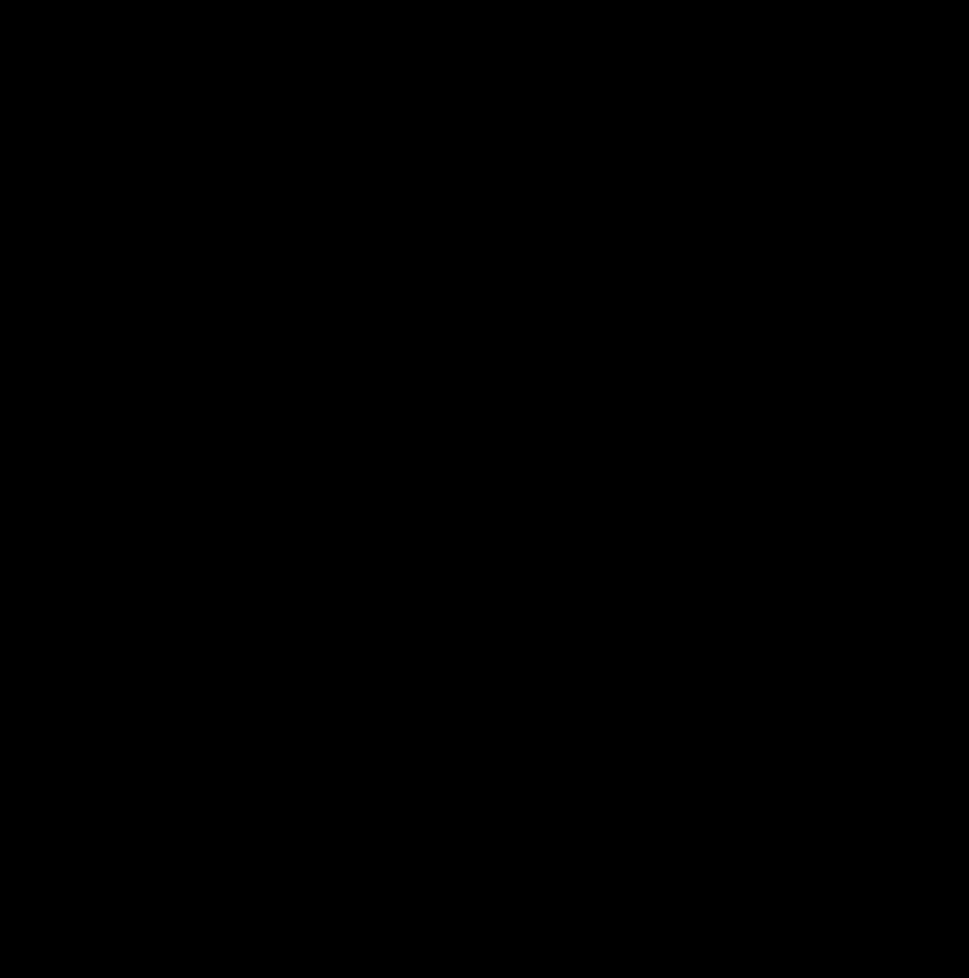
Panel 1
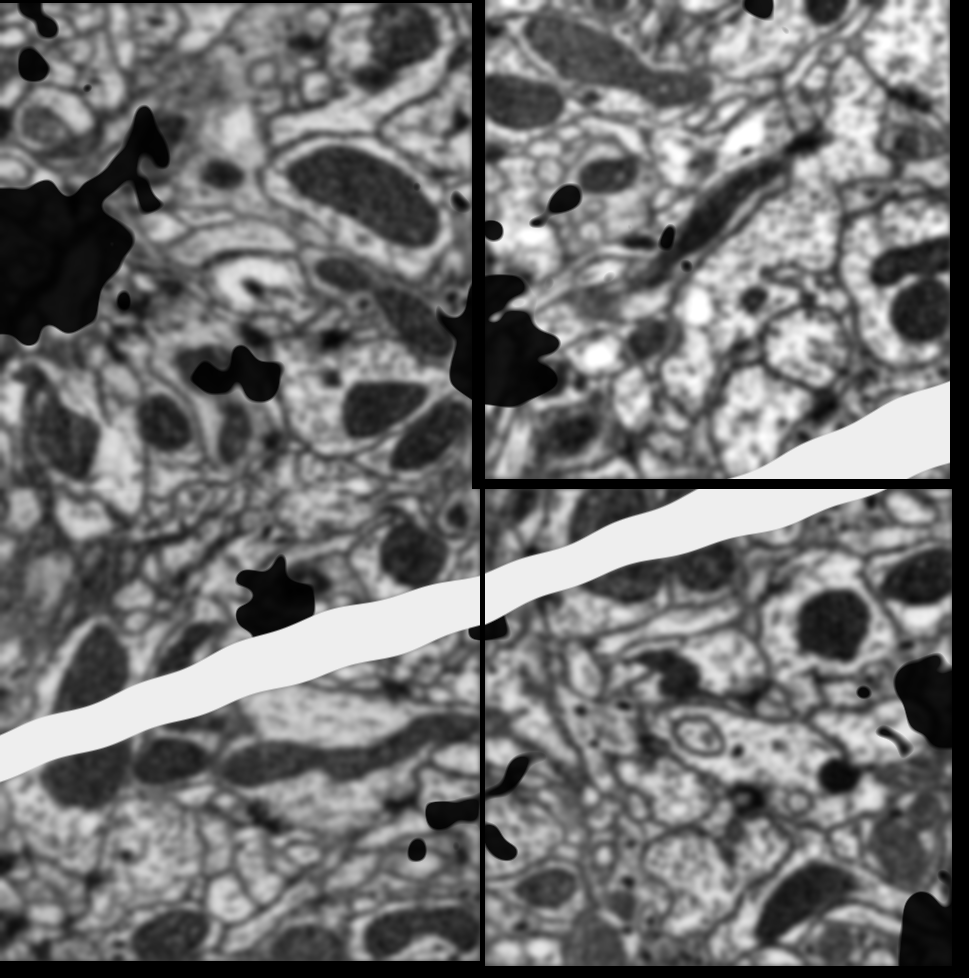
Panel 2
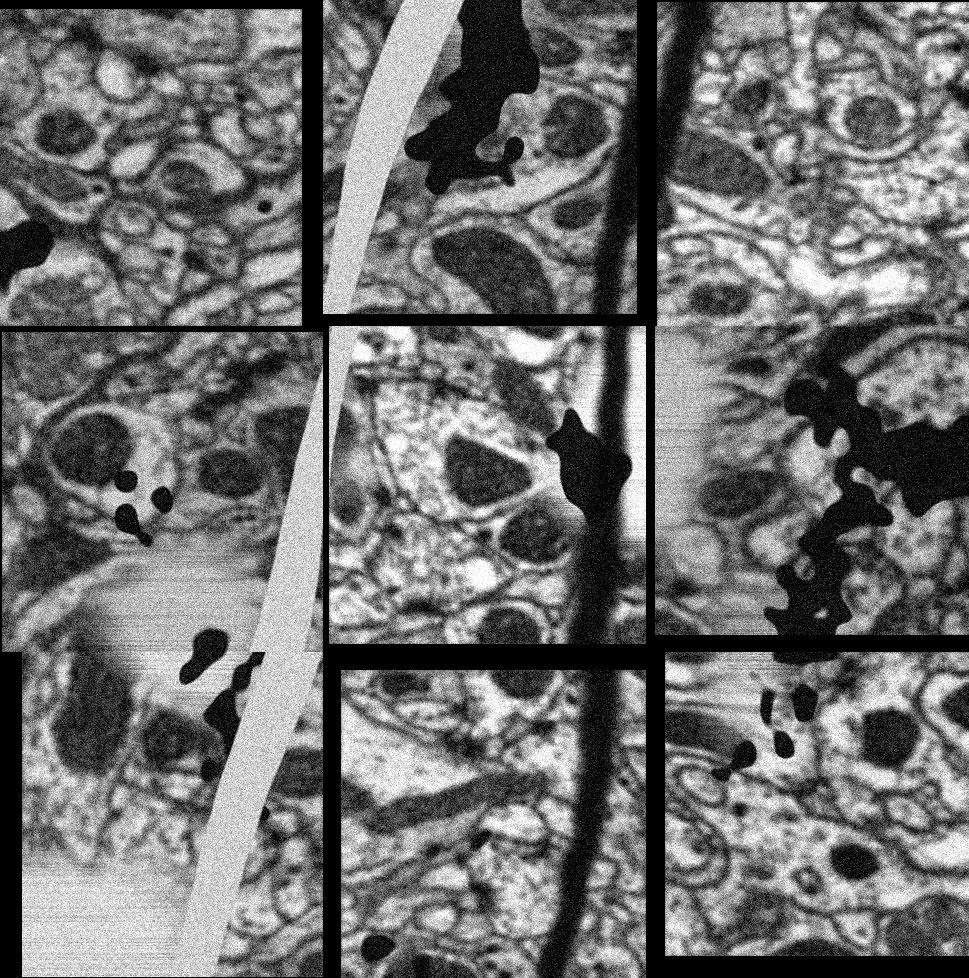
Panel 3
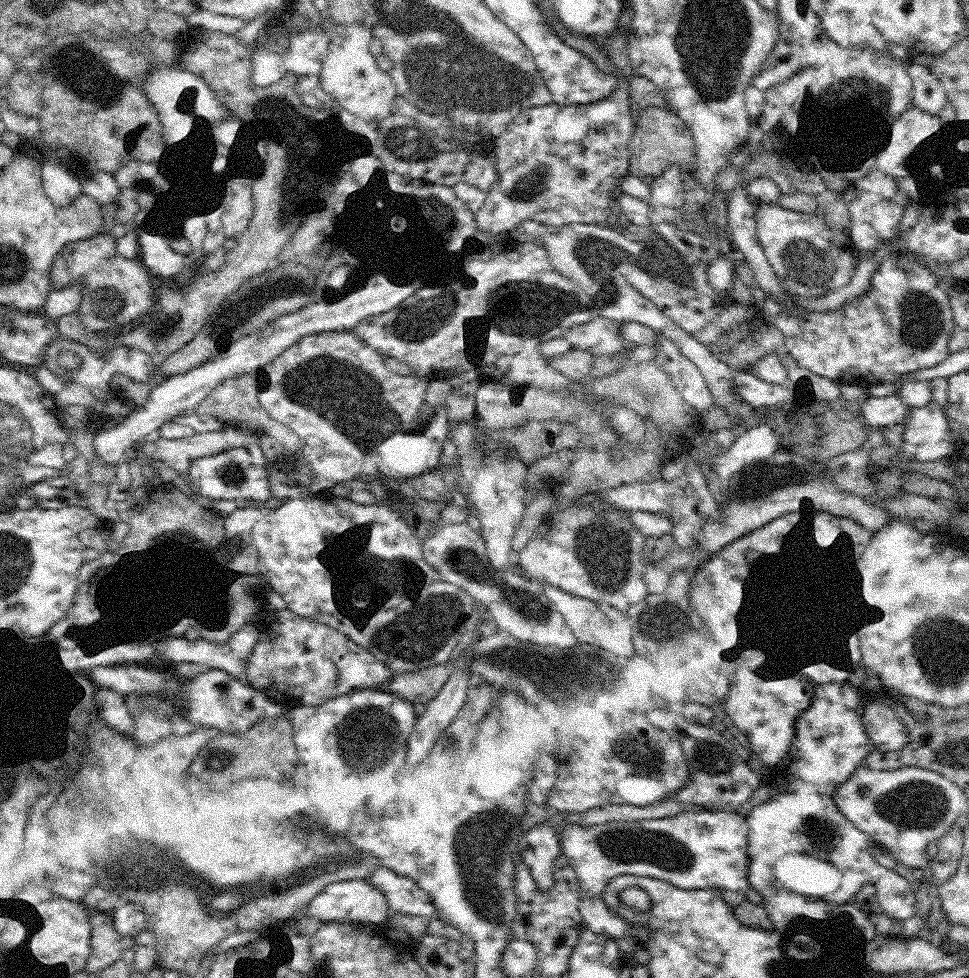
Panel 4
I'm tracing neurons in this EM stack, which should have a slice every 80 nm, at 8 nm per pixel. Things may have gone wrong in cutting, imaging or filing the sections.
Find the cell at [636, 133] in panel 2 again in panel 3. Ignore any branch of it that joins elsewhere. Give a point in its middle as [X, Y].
[729, 250]

